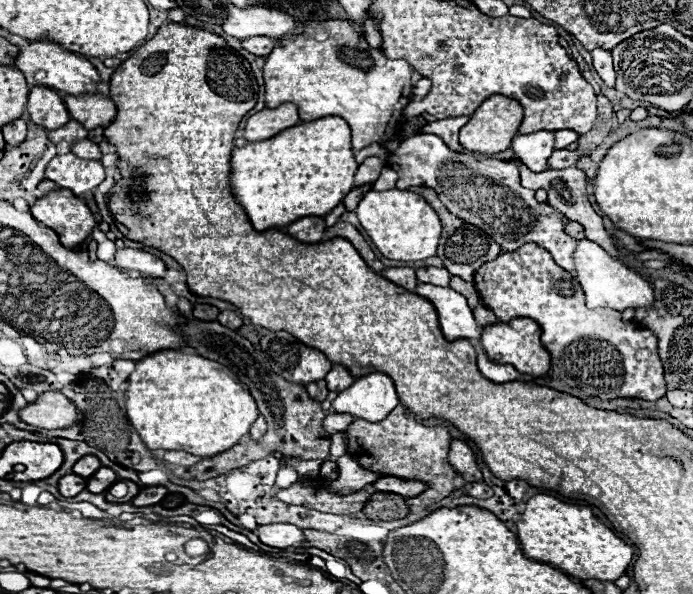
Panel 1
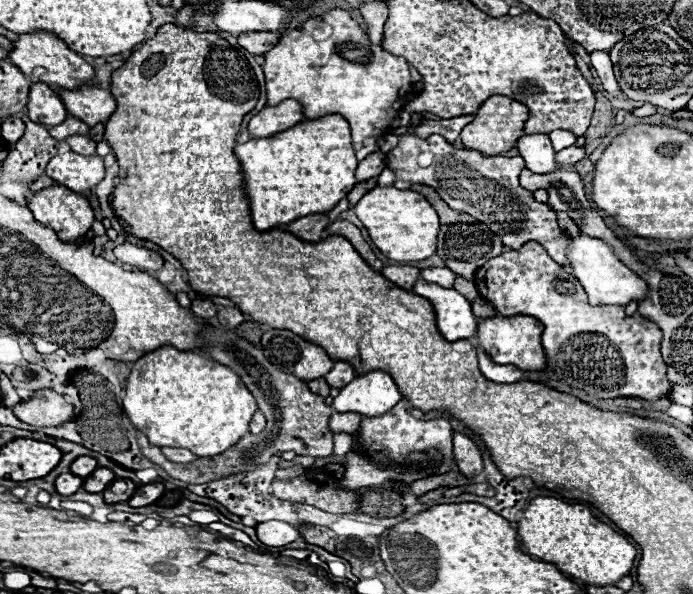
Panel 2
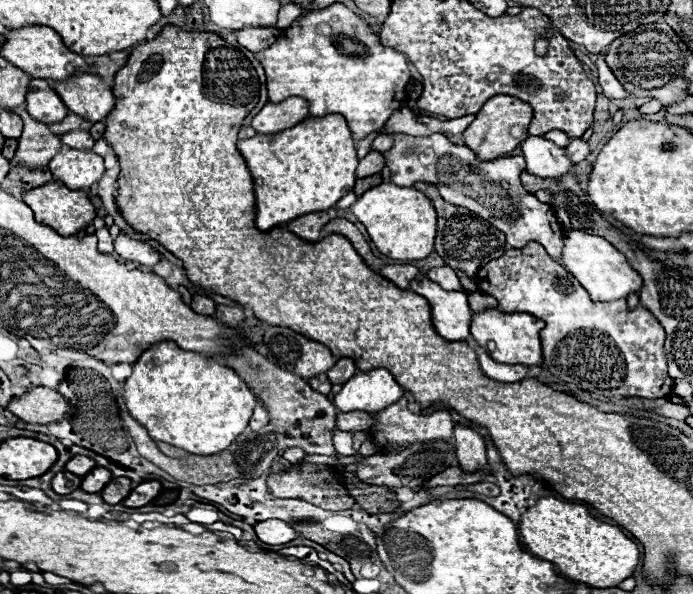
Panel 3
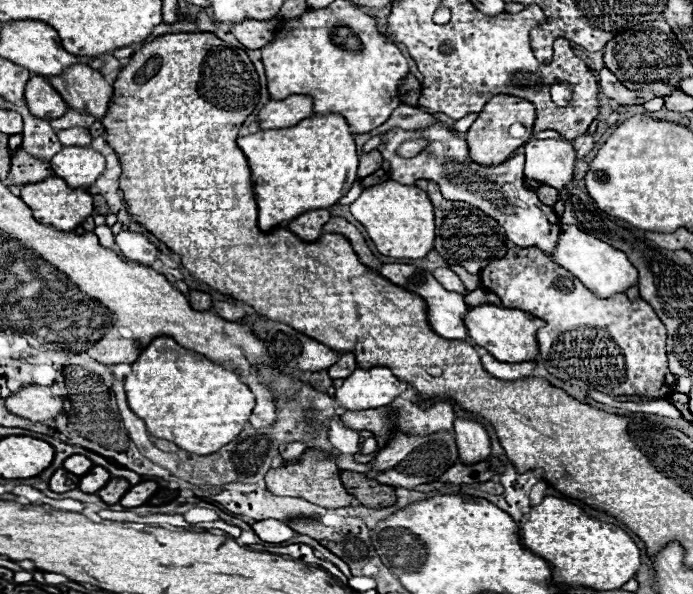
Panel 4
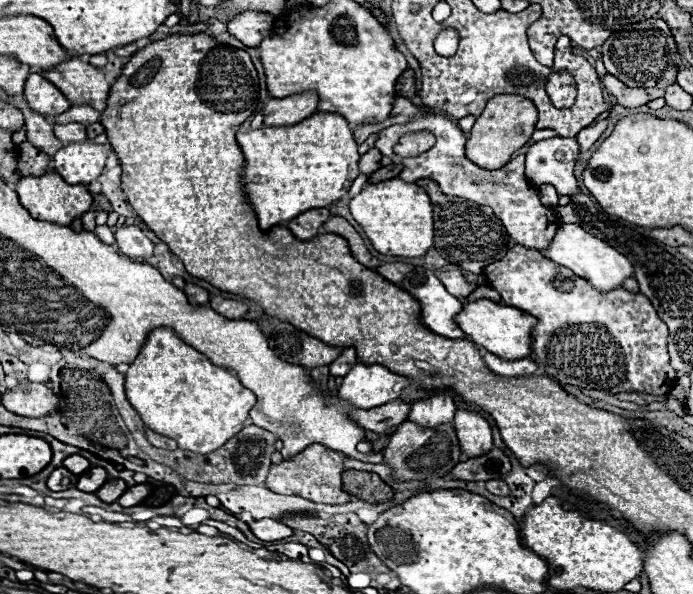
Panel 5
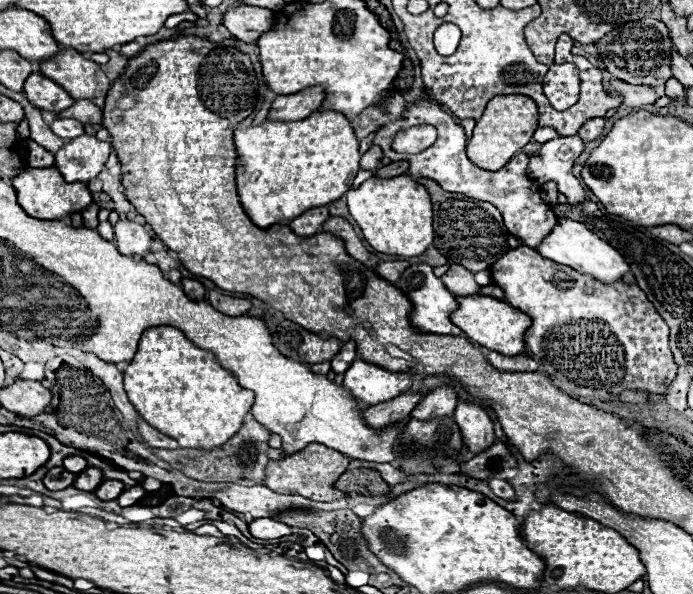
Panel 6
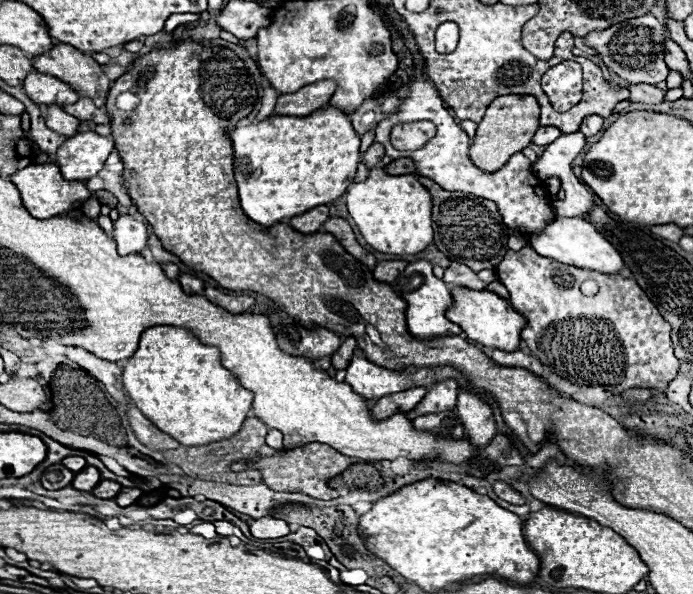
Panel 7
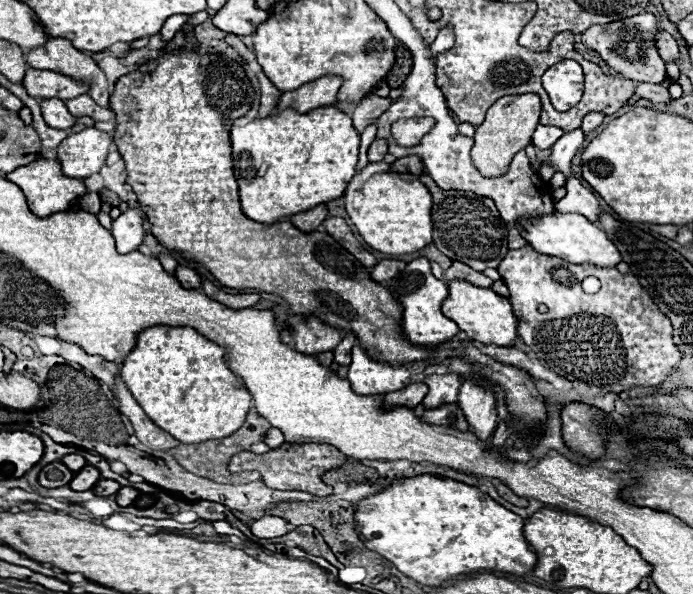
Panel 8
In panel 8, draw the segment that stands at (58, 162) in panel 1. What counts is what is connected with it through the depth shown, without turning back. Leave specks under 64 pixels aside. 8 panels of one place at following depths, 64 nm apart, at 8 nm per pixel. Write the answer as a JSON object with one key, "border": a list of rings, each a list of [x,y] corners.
{"border":[[[94,126],[64,138],[58,146],[58,160],[64,174],[70,178],[88,178],[100,172],[106,162],[110,142],[110,134],[100,132]]]}

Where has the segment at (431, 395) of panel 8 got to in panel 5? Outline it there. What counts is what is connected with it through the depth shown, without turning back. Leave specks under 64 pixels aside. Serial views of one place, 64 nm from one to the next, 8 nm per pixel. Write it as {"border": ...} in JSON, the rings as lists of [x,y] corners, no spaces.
{"border":[[[438,392],[428,400],[414,402],[408,414],[408,420],[420,426],[438,426],[444,422],[452,422],[456,412],[456,404],[450,392]]]}

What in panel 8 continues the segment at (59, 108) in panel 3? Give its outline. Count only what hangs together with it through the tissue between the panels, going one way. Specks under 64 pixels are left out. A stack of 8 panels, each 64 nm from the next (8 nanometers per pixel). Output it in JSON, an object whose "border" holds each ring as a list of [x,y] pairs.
{"border":[[[26,70],[26,76],[22,80],[24,88],[28,90],[30,96],[34,98],[60,98],[60,100],[68,100],[68,98],[76,98],[80,94],[86,94],[90,88],[86,82],[68,78],[60,72],[52,72],[52,70]]]}

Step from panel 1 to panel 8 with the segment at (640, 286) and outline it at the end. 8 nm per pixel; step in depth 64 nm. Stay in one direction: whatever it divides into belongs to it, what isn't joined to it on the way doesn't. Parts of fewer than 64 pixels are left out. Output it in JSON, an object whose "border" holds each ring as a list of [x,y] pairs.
{"border":[[[552,212],[552,214],[542,214],[538,218],[520,218],[514,222],[514,226],[520,230],[520,234],[528,240],[528,244],[536,252],[546,256],[558,256],[564,258],[566,262],[576,262],[576,264],[590,262],[596,266],[616,266],[622,260],[612,240],[582,214]]]}

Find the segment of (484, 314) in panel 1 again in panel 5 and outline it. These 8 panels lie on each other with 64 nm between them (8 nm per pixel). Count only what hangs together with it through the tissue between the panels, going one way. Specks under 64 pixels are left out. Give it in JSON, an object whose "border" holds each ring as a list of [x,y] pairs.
{"border":[[[478,286],[474,290],[474,294],[468,296],[468,300],[480,300],[480,298],[488,298],[488,300],[494,300],[494,302],[500,302],[500,294],[496,294],[496,290],[492,290],[490,286]]]}

